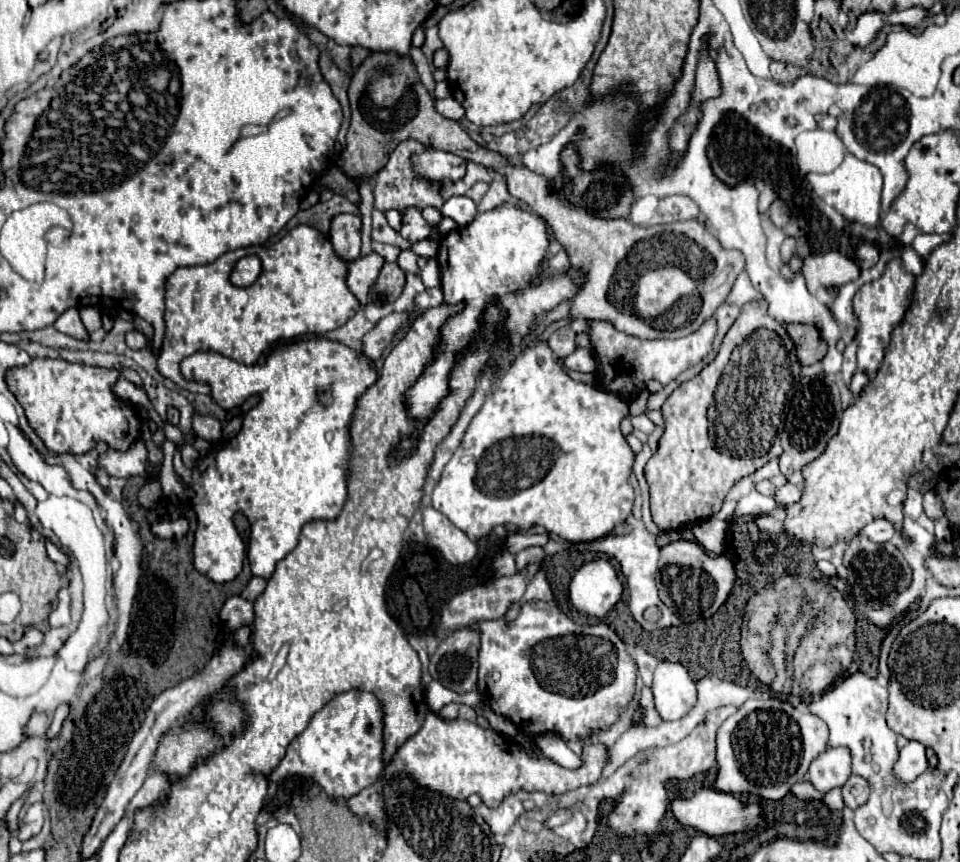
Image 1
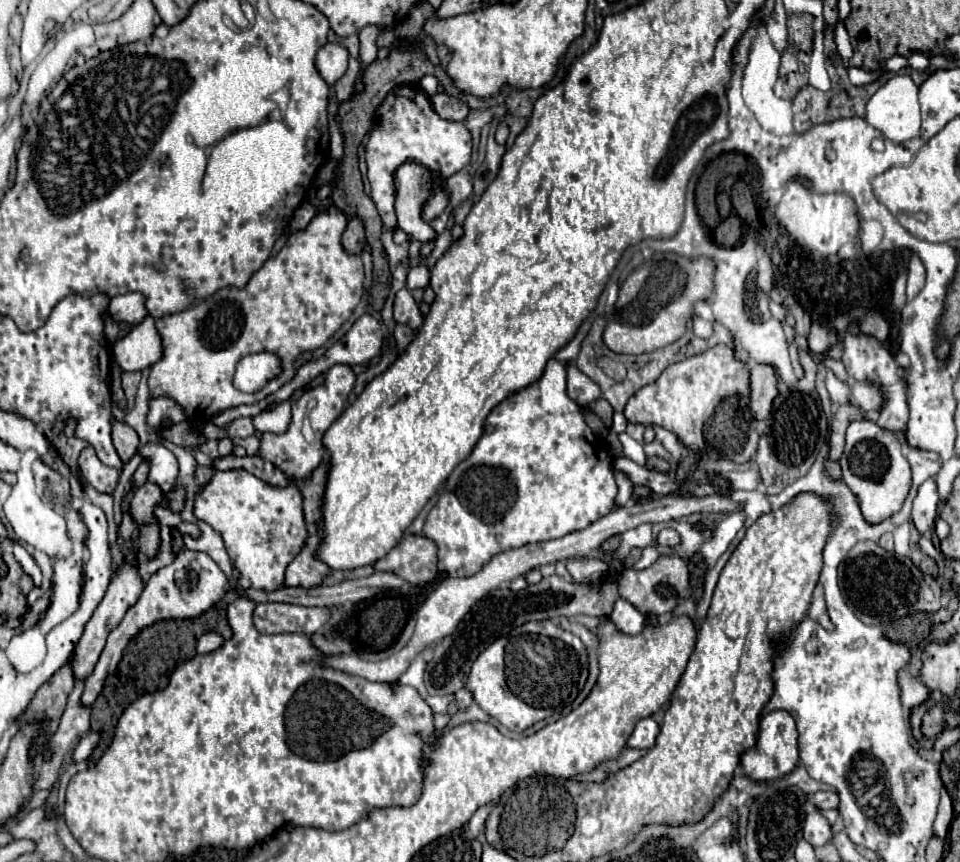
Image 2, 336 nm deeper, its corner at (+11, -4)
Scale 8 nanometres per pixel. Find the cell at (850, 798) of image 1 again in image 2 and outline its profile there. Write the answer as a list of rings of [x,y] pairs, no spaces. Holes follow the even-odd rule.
[[[817,792],[813,794],[813,804],[821,810],[839,808],[839,794],[837,792]]]

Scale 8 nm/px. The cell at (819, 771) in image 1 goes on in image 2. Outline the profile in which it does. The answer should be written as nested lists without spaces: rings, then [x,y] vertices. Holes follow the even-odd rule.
[[[815,808],[813,812],[807,814],[805,826],[803,826],[803,836],[813,846],[825,846],[827,840],[831,838],[831,826],[819,808]]]

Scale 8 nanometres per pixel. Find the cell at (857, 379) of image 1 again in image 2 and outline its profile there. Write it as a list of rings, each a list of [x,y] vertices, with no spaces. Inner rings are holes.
[[[861,418],[849,424],[845,452],[841,456],[843,480],[851,492],[859,498],[861,510],[867,522],[881,522],[895,514],[909,492],[911,470],[907,458],[901,454],[901,440],[895,432],[883,430],[877,422]]]

